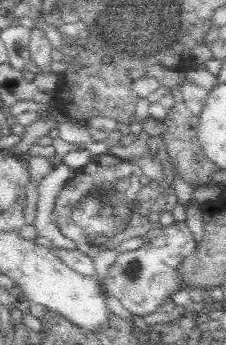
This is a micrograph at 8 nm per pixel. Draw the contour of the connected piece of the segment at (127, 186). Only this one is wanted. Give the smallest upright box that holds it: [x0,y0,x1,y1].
[53,153,153,258]

